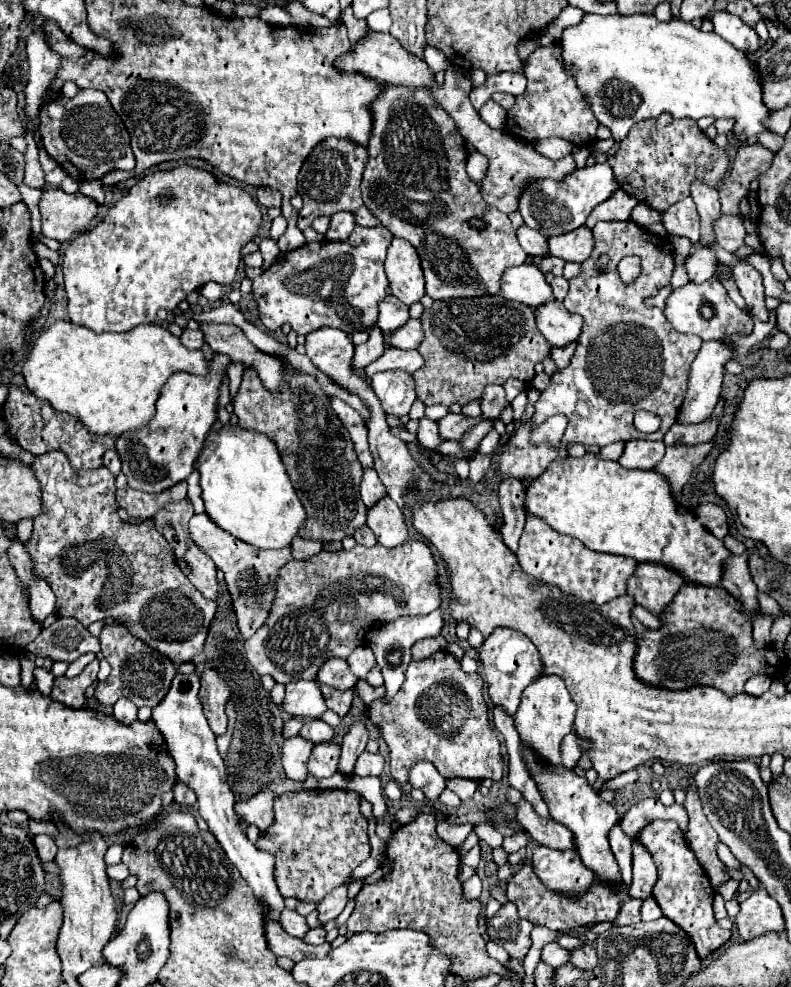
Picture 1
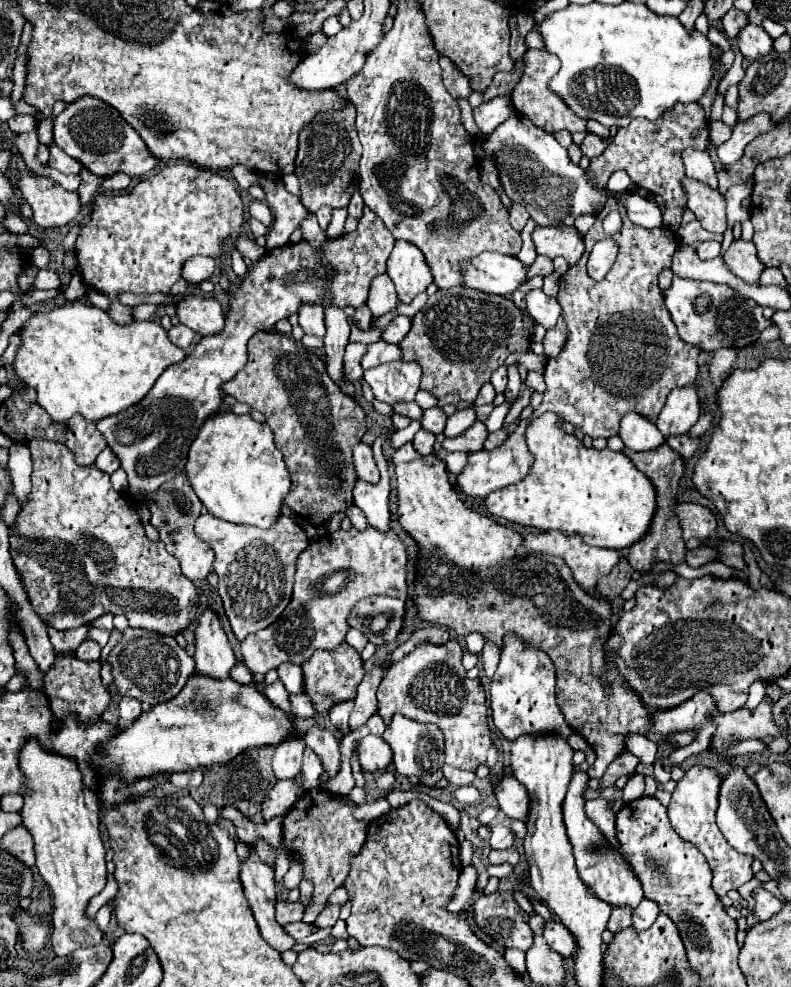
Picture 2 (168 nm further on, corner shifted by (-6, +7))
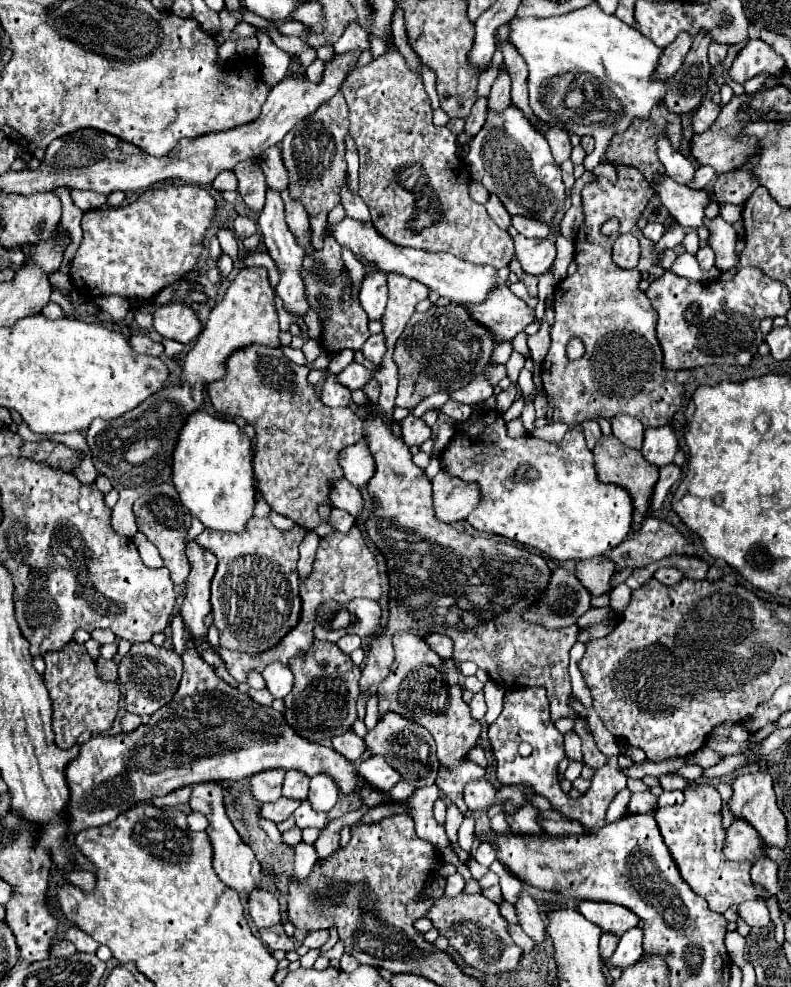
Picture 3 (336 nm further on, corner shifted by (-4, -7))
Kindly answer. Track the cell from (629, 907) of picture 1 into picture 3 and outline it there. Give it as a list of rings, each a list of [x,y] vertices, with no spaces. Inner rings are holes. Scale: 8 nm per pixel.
[[[602,933],[602,937],[600,937],[600,957],[602,959],[608,959],[614,953],[616,945],[618,945],[618,937],[616,935]]]

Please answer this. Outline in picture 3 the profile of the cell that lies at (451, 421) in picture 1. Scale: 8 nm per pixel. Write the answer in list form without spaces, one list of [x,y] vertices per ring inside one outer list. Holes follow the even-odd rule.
[[[412,413],[406,419],[402,419],[398,425],[402,429],[400,435],[402,435],[402,441],[406,445],[420,445],[422,441],[426,441],[426,439],[432,437],[432,429],[422,419],[414,417]]]

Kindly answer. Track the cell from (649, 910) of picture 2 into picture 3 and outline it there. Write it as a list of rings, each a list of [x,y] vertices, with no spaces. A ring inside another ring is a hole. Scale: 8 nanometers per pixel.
[[[630,929],[626,931],[626,935],[620,937],[620,943],[614,951],[614,955],[604,961],[604,965],[610,967],[618,967],[618,969],[626,969],[638,963],[638,959],[642,957],[642,929]]]

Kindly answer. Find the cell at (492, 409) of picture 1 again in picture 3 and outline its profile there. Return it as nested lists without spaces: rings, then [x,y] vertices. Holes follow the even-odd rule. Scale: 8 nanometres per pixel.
[[[446,401],[444,407],[436,409],[440,413],[444,413],[446,417],[450,419],[458,419],[458,421],[466,421],[470,415],[472,415],[472,407],[470,405],[464,405],[464,403],[456,403],[456,401]]]

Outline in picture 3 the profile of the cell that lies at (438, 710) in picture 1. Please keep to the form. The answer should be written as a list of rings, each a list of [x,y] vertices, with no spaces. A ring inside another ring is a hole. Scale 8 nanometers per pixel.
[[[412,633],[392,635],[394,663],[388,677],[378,685],[380,715],[394,711],[426,727],[434,735],[440,763],[456,767],[466,759],[466,753],[476,745],[480,735],[480,723],[472,719],[470,707],[462,701],[462,689],[458,681],[458,667],[452,659],[442,659],[434,653],[424,637]]]

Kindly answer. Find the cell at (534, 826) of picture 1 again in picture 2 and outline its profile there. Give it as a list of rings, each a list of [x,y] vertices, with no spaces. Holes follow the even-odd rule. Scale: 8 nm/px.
[[[502,777],[496,799],[500,809],[510,817],[518,821],[526,821],[528,805],[530,805],[530,795],[526,793],[526,787],[520,781],[514,781],[514,777]]]

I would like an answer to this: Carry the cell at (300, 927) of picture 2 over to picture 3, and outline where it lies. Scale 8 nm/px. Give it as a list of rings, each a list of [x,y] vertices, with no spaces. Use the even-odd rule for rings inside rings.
[[[282,925],[260,929],[260,939],[268,945],[270,951],[274,951],[274,949],[292,951],[292,949],[294,949],[294,941],[292,941],[292,937],[288,937],[288,935],[284,933],[284,927],[282,927]]]

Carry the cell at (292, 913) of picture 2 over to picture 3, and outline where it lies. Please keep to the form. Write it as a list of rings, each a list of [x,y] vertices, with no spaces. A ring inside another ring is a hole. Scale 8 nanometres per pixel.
[[[264,889],[252,891],[252,895],[248,897],[248,915],[252,917],[252,921],[258,929],[278,925],[280,923],[278,899]]]

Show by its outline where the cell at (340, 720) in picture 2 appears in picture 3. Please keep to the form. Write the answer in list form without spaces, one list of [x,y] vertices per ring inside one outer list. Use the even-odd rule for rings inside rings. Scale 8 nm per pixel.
[[[352,729],[346,731],[344,735],[338,735],[332,739],[332,745],[338,753],[342,753],[348,761],[358,761],[364,753],[364,743],[362,737],[358,737]]]

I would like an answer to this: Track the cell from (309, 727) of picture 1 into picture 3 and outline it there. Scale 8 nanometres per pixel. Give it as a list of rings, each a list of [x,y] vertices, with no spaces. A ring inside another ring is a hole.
[[[316,775],[310,779],[308,801],[314,811],[330,811],[338,801],[338,787],[328,775]]]

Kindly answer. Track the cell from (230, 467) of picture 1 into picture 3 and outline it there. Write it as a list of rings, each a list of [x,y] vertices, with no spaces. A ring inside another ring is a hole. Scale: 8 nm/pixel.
[[[204,411],[188,415],[184,429],[180,429],[180,439],[176,441],[176,451],[172,451],[172,483],[178,491],[180,501],[190,509],[190,513],[204,523],[208,529],[216,531],[244,531],[246,521],[254,511],[254,471],[250,463],[250,439],[232,421],[216,419]]]

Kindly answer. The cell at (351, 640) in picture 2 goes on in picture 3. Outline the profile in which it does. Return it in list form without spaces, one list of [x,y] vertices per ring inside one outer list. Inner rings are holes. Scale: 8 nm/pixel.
[[[344,635],[336,645],[338,645],[344,653],[350,655],[354,649],[360,647],[360,637],[358,637],[358,635]]]

